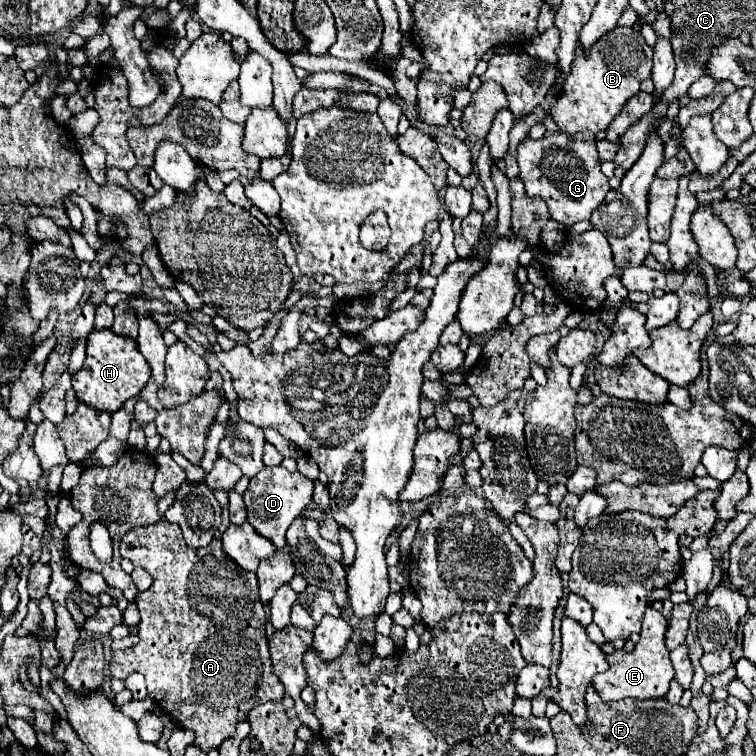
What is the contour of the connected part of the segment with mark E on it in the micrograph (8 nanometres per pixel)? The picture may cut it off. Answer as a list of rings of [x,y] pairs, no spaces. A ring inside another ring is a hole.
[[[648,607],[644,613],[644,619],[642,619],[640,641],[636,643],[636,647],[630,653],[618,649],[612,655],[606,655],[606,661],[610,665],[608,671],[598,673],[592,679],[594,689],[598,691],[598,695],[604,701],[622,701],[626,697],[658,699],[658,697],[664,697],[668,693],[670,681],[674,675],[672,675],[672,663],[668,659],[668,649],[664,643],[666,629],[668,629],[668,621],[664,619],[664,615],[660,611]]]

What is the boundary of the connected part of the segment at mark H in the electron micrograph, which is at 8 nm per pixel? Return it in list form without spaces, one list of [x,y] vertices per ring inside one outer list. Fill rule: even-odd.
[[[94,329],[88,335],[84,367],[78,373],[74,373],[72,385],[82,403],[86,403],[96,411],[114,413],[122,409],[122,405],[128,399],[138,397],[138,393],[144,389],[148,379],[150,379],[150,367],[146,359],[140,355],[136,341],[128,337],[120,337],[110,329],[102,329],[102,331]]]

